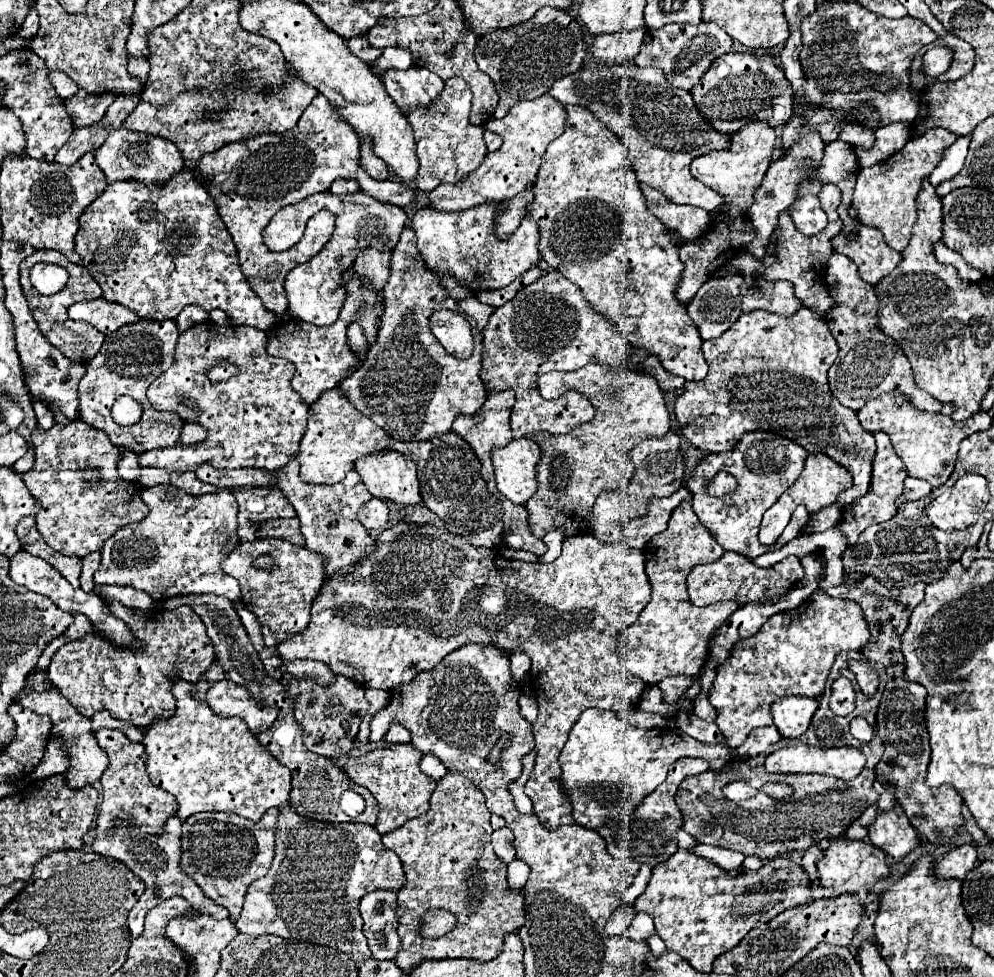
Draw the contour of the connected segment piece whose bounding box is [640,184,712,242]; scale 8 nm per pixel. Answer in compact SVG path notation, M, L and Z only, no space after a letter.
M640 184L640 190L646 198L648 210L670 230L680 234L682 242L692 242L701 237L712 224L708 212L692 206L672 204L662 192L652 186Z

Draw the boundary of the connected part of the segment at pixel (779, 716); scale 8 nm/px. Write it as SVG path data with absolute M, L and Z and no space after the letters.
M786 696L778 698L772 704L772 716L774 726L784 738L800 738L818 710L816 698L804 698L804 696Z

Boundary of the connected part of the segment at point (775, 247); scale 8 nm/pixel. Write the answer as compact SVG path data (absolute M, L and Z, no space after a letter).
M822 188L820 202L822 202L822 210L828 214L828 226L820 234L814 234L814 236L800 234L790 218L790 208L782 210L782 214L778 218L778 226L770 238L768 248L766 248L766 256L772 256L774 260L764 260L764 278L770 282L790 280L794 284L794 294L796 294L796 298L800 298L802 306L814 310L816 316L824 318L828 314L828 310L834 308L834 304L836 304L830 298L830 290L824 284L824 280L826 280L826 262L832 254L830 240L842 228L842 222L836 212L836 208L840 206L840 190L838 188Z

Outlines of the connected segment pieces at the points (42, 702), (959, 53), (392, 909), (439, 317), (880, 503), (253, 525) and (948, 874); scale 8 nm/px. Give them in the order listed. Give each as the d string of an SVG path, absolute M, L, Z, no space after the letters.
M46 690L42 694L22 692L22 694L18 694L18 702L24 708L30 708L32 712L36 712L40 716L48 714L52 718L52 736L64 744L64 750L66 750L66 756L70 762L68 770L64 772L66 784L70 788L84 788L88 784L94 784L102 776L102 772L106 770L108 758L106 758L106 752L98 746L98 742L94 738L90 720L84 718L82 714L78 714L78 710L66 698L62 698L62 694L58 694L58 690Z
M946 34L940 42L952 46L956 50L956 54L954 54L952 68L948 72L940 74L936 78L936 82L954 82L954 80L962 78L964 74L968 74L972 70L972 66L974 66L974 50L972 50L972 46L968 42L964 42L964 40L958 40L954 34Z
M378 890L370 892L362 898L360 902L360 914L364 918L364 936L368 938L368 946L378 960L392 960L400 948L400 938L398 938L398 916L396 916L396 894L390 890Z
M438 310L430 318L430 330L448 354L454 354L456 358L468 358L472 354L474 338L470 322L464 314Z
M876 432L874 434L876 438L876 444L878 444L878 450L876 450L876 456L874 456L874 472L872 472L872 486L868 490L868 494L864 498L858 498L850 510L846 514L842 514L842 520L840 520L840 528L842 532L846 534L848 538L848 544L854 544L858 540L858 536L872 524L878 524L878 522L886 522L890 520L894 514L896 514L896 498L904 492L904 480L906 480L906 466L904 462L898 458L896 450L892 448L890 444L890 438L888 434L884 432Z
M274 486L244 488L242 498L238 498L238 536L242 542L254 542L258 538L260 522L294 516L294 508Z
M958 846L954 850L950 850L936 866L936 878L956 878L956 880L964 880L966 874L970 870L974 870L976 866L976 848L974 846Z

